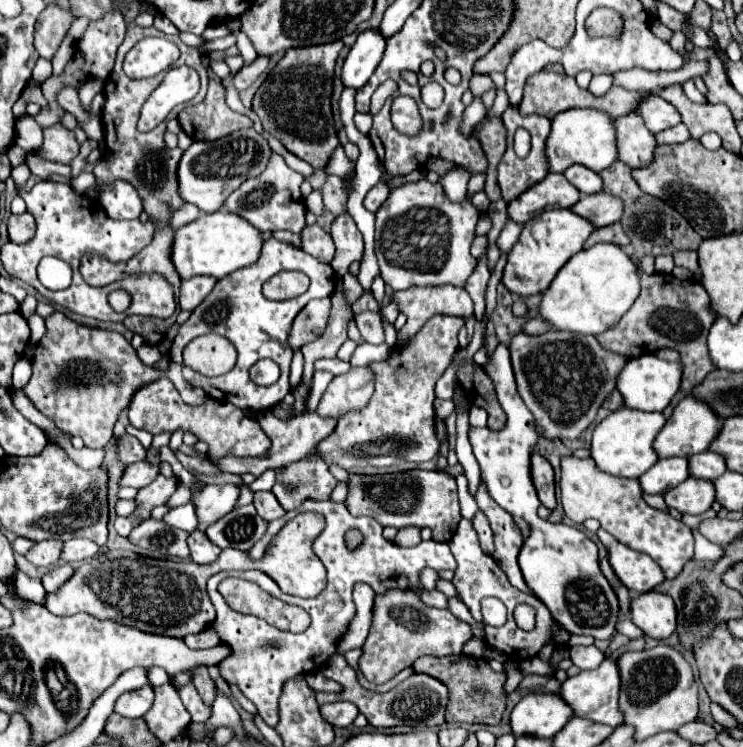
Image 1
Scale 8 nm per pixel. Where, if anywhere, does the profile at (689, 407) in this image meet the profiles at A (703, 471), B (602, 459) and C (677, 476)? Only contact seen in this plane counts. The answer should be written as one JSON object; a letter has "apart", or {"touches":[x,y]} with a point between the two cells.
{"A":{"touches":[698,453]},"B":{"touches":[655,440]},"C":{"touches":[674,455]}}

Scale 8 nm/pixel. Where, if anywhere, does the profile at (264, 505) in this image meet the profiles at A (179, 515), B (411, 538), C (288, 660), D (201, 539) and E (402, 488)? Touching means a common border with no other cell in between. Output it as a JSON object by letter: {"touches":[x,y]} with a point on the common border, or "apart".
{"A":"apart","B":"apart","C":{"touches":[278,517]},"D":"apart","E":"apart"}

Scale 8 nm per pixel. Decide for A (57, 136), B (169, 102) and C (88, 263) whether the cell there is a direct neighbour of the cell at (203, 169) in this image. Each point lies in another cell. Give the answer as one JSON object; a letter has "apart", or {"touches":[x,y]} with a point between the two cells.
{"A":"apart","B":"apart","C":{"touches":[178,179]}}

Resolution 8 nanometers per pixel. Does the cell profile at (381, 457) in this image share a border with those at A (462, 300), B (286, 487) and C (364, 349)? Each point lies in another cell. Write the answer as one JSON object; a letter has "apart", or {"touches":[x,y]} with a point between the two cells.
{"A":{"touches":[427,321]},"B":{"touches":[321,461]},"C":{"touches":[380,360]}}

